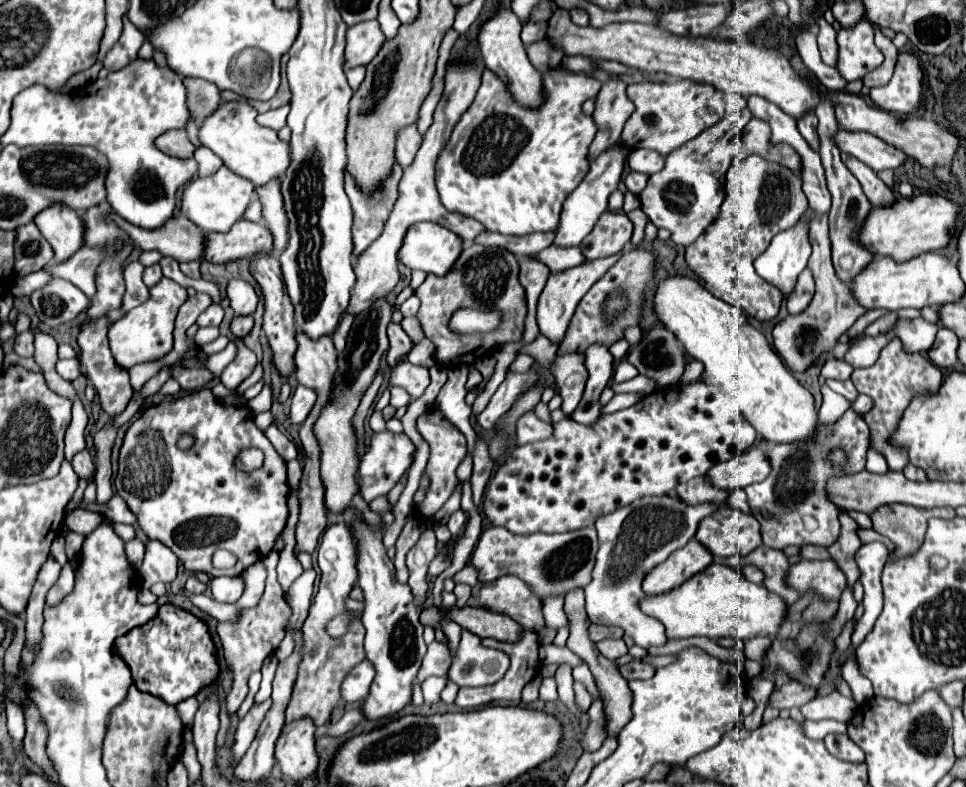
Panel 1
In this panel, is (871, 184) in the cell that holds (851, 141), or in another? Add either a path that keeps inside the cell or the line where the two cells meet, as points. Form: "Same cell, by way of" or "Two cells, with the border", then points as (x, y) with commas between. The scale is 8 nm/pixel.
Two cells, with the border (841, 153), (855, 156), (877, 173)

